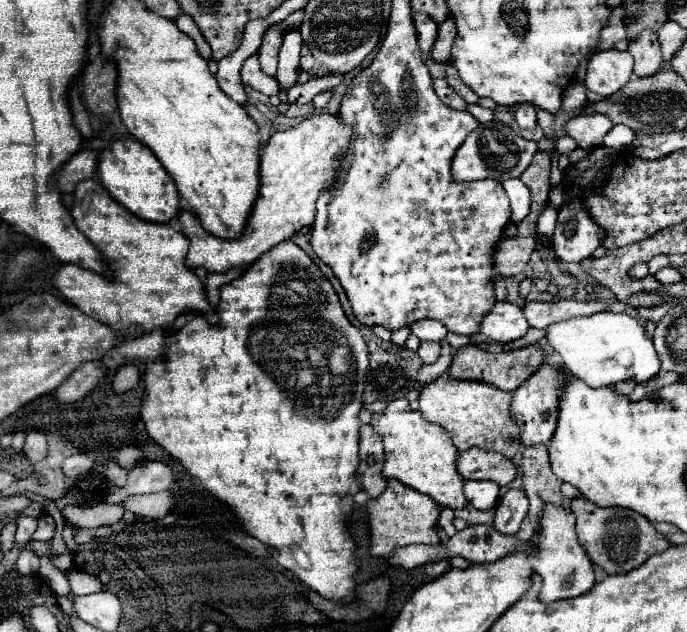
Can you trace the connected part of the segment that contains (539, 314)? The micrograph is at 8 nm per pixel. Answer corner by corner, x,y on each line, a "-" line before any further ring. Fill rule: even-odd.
559,300
559,302
527,302
523,314
533,328
547,328
549,324
569,320
575,316
589,316
609,310
607,302
579,302
579,300

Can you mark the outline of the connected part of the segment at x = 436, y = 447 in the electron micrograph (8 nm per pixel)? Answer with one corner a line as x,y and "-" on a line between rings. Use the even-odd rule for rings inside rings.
407,398
393,400
383,414
373,414
371,426
383,436
385,444
383,476
395,478
417,492
429,494
435,502
451,510
467,508
467,498
463,496
465,480
457,474
455,468
459,450
453,446
445,428
423,420
419,412
409,408

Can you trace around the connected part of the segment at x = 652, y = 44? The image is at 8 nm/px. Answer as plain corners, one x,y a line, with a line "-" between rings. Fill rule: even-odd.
645,30
639,40
629,44
629,52
635,58
635,74
637,76
653,76
661,68
661,50
655,32

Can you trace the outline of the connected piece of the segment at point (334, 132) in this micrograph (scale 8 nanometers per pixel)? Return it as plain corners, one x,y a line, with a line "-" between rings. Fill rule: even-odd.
321,112
305,118
287,132
275,132
261,152
261,190
253,206
253,214
239,240
221,240
203,230
191,212
181,212
177,222
181,232
191,240
187,266
203,266
207,272
225,272
235,266
253,264
263,252
289,240
303,226
313,224
315,202
321,192
337,180
341,160
349,148
351,126
345,126
337,114

